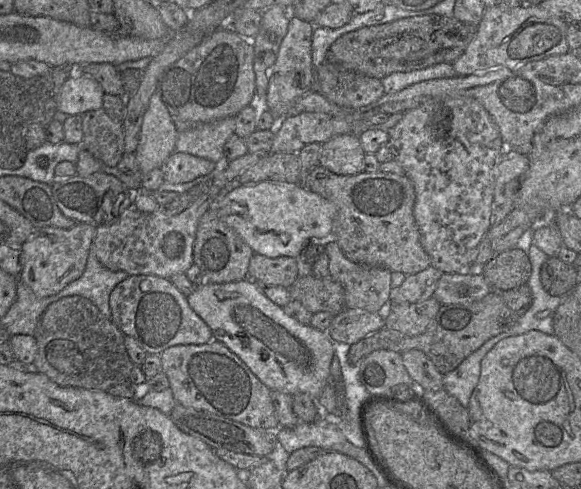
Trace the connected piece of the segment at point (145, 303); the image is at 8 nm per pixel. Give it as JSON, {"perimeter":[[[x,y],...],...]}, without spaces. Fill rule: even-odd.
{"perimeter":[[[129,275],[109,297],[111,321],[125,336],[133,337],[148,355],[160,355],[174,345],[201,345],[213,340],[209,326],[192,310],[187,297],[169,279],[155,275]]]}

